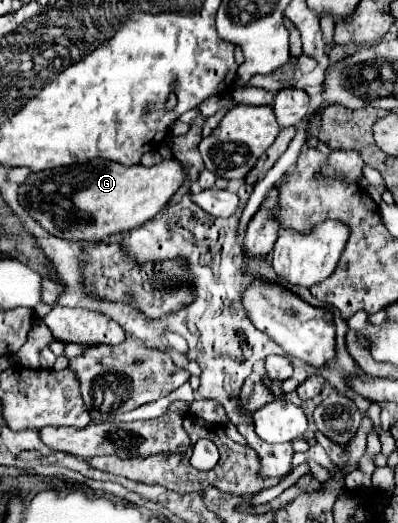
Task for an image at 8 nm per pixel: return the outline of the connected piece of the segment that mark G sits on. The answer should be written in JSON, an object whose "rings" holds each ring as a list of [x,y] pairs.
{"rings":[[[163,159],[157,165],[121,165],[117,161],[89,161],[31,173],[19,187],[19,203],[25,211],[57,237],[99,241],[129,231],[155,217],[185,183],[181,161]]]}

